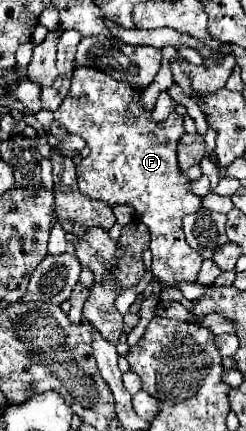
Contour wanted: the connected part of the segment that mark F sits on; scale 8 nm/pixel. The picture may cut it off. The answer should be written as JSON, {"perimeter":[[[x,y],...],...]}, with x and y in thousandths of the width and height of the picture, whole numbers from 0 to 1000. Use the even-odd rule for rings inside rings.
{"perimeter":[[[317,153],[301,158],[301,172],[293,172],[285,218],[220,260],[220,278],[244,283],[285,311],[333,316],[350,325],[350,339],[366,343],[366,362],[309,385],[325,445],[350,450],[358,459],[423,464],[447,478],[455,473],[545,478],[553,501],[602,524],[602,538],[610,538],[610,580],[626,589],[610,631],[626,636],[626,645],[707,668],[724,668],[740,654],[789,659],[813,631],[821,599],[797,585],[780,585],[772,571],[756,571],[756,552],[740,538],[740,506],[772,492],[797,492],[821,478],[821,464],[813,455],[764,441],[772,418],[740,408],[724,390],[724,371],[715,371],[715,329],[732,325],[732,311],[748,311],[740,269],[691,265],[675,283],[626,288],[610,278],[618,260],[585,255],[561,232],[569,232],[569,213],[545,209],[537,200],[455,186],[439,181],[439,172],[374,153]]]}

